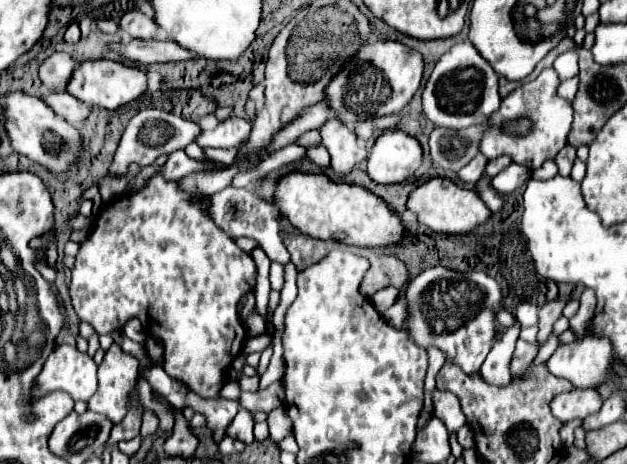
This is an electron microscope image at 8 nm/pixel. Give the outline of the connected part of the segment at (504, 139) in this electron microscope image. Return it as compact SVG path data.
M544 69L534 81L520 85L506 99L502 99L500 109L490 117L490 121L508 121L514 117L532 117L534 129L528 137L512 137L498 131L490 131L480 145L480 151L488 159L496 159L500 155L508 155L514 163L526 165L528 169L538 169L546 159L554 159L556 153L568 143L568 133L572 129L572 105L556 95L556 87L560 85L554 69Z

